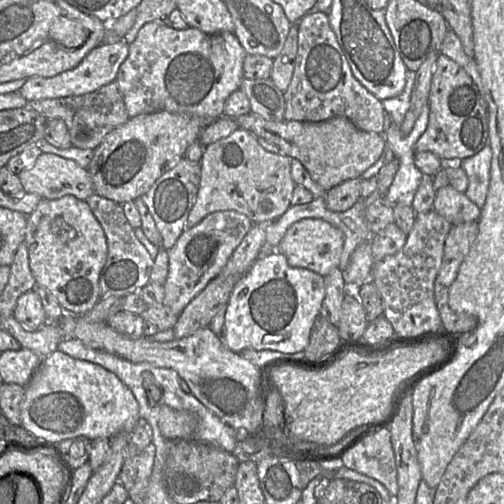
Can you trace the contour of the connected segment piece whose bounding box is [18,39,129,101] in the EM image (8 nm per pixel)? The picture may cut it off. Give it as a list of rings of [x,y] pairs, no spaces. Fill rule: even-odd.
[[[123,39],[103,43],[91,50],[76,67],[52,77],[33,76],[26,80],[18,93],[27,101],[78,96],[91,93],[114,82],[122,63],[129,54],[129,44]]]

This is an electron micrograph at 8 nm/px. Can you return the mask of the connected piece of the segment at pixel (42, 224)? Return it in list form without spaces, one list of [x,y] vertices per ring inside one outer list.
[[[72,195],[41,199],[27,216],[24,242],[36,284],[56,297],[64,311],[83,315],[100,299],[99,277],[107,259],[107,240],[86,200]]]

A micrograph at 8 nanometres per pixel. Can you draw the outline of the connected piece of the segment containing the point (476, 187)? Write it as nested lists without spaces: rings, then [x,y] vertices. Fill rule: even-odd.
[[[486,144],[477,154],[464,159],[441,159],[442,167],[461,167],[468,178],[465,195],[482,208],[486,202],[490,182],[492,149]]]

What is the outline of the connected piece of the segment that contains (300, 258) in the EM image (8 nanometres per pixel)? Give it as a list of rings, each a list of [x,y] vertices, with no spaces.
[[[305,218],[292,224],[278,245],[292,267],[306,268],[325,277],[338,267],[344,244],[344,235],[340,229],[318,218]]]

